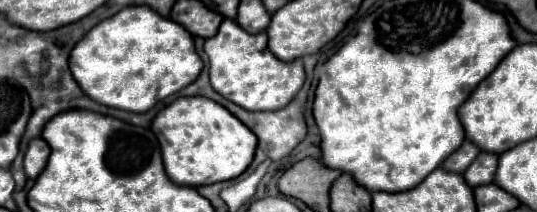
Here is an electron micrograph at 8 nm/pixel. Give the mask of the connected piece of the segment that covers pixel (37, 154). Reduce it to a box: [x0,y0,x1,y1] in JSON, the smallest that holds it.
[23,138,49,180]

